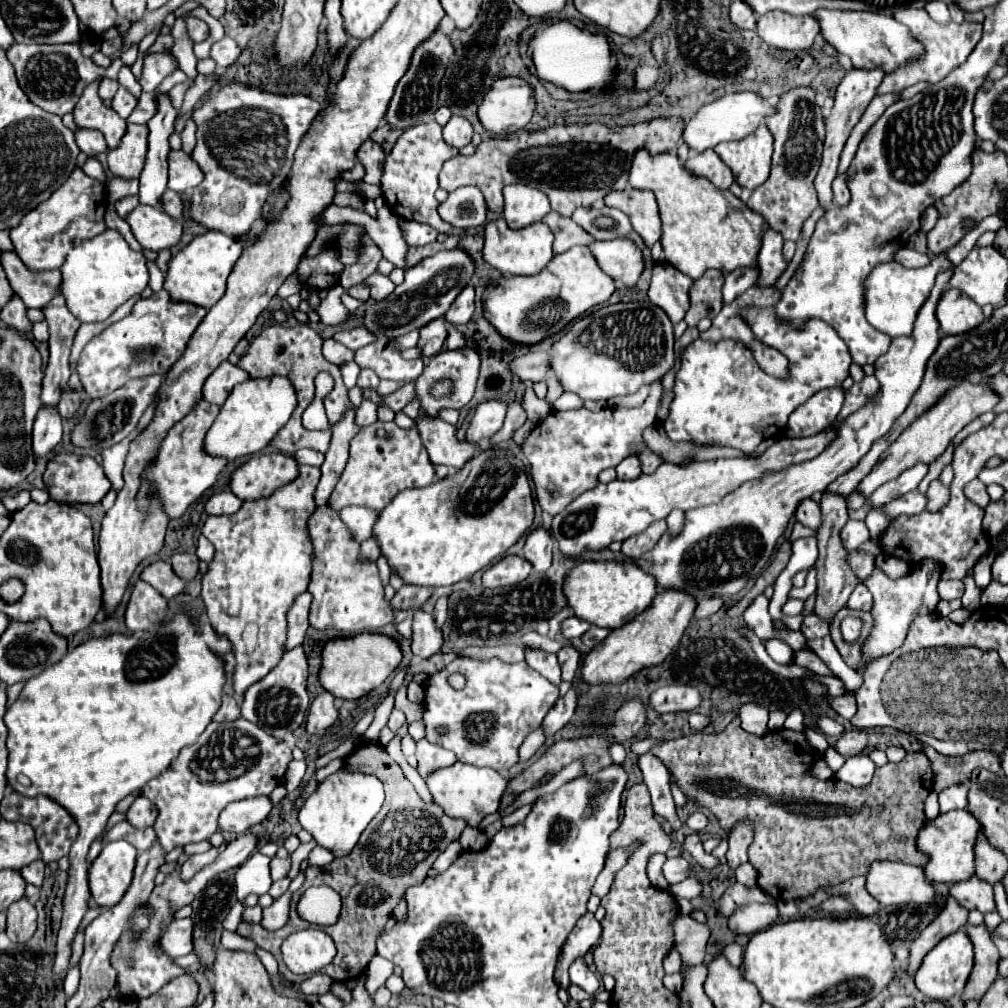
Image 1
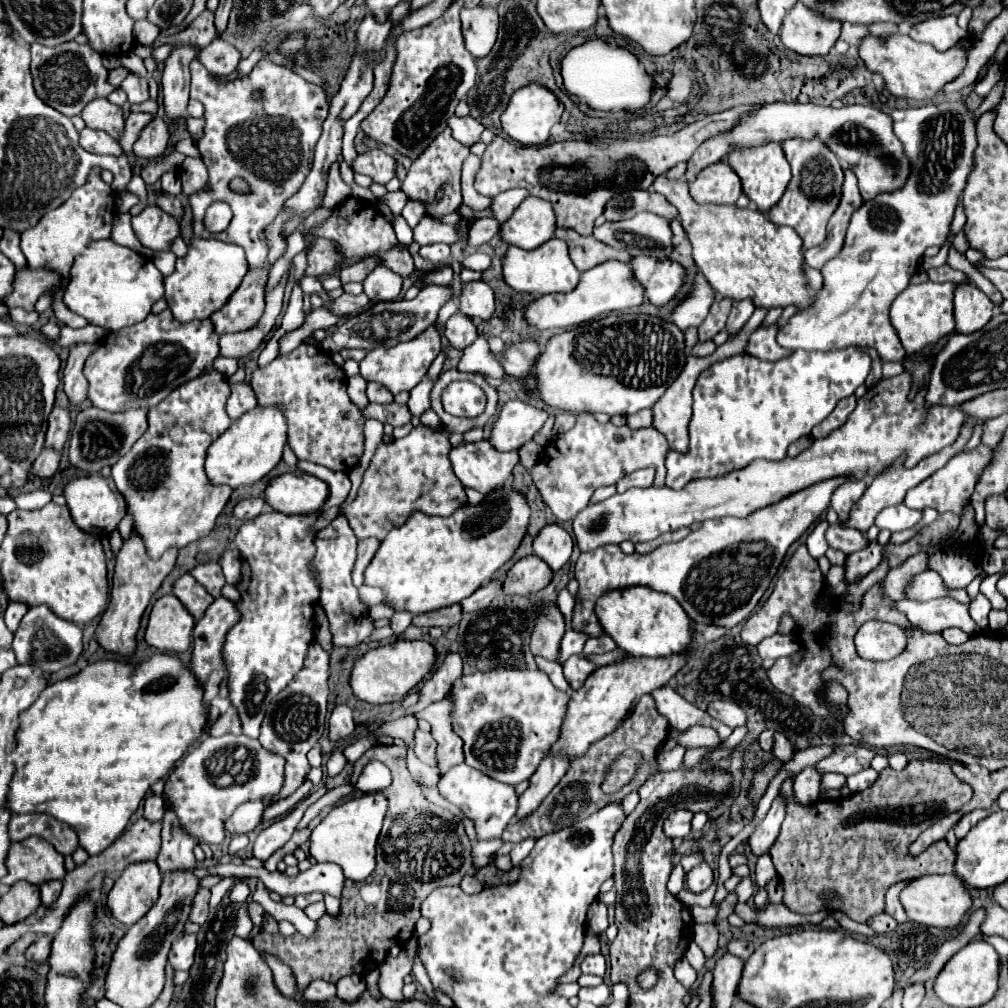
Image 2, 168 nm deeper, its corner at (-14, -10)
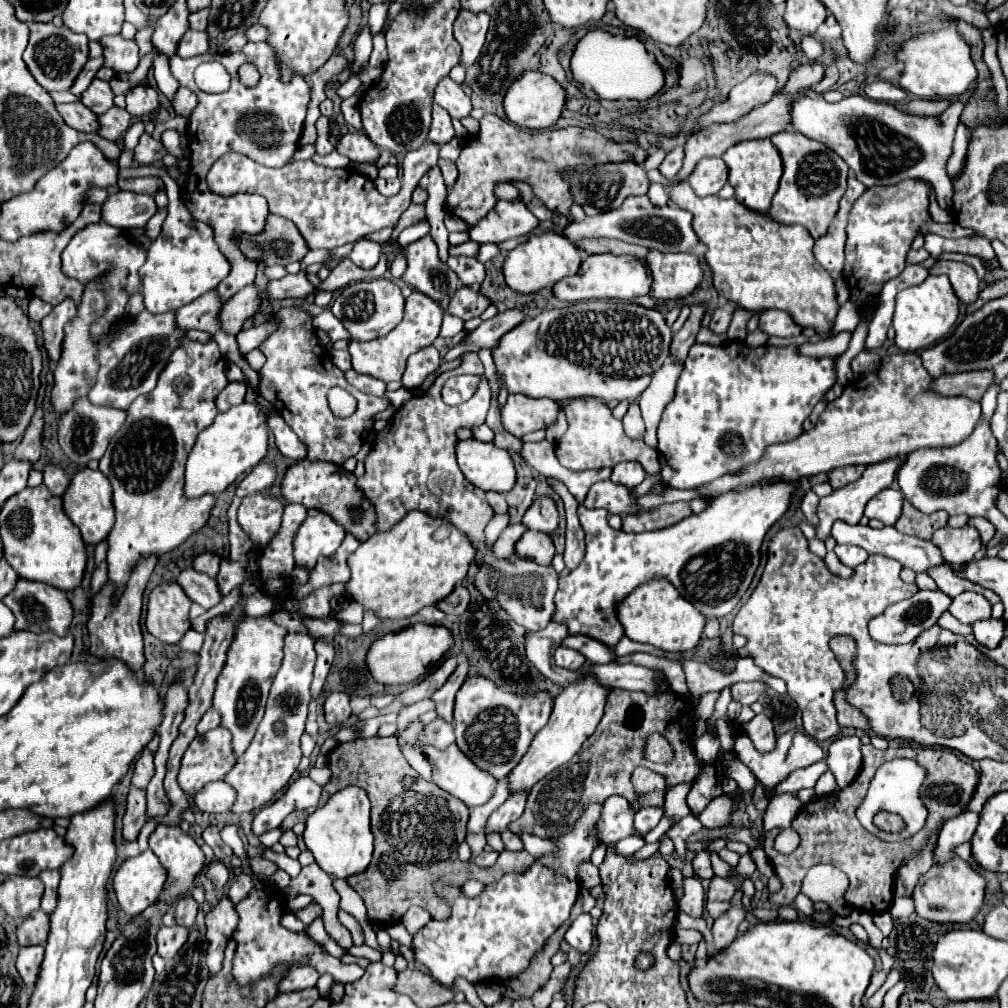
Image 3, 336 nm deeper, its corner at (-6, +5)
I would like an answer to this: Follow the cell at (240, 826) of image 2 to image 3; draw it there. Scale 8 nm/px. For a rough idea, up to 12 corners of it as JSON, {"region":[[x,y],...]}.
{"region":[[210,781],[192,801],[200,811],[226,813],[236,791]]}

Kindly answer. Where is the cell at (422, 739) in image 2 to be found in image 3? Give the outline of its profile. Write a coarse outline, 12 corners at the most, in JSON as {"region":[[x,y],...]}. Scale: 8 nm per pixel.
{"region":[[434,719],[424,729],[424,743],[438,749],[454,743],[454,725]]}

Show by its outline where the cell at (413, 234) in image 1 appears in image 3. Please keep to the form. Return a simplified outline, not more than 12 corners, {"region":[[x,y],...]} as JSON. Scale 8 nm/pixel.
{"region":[[430,235],[394,255],[406,257],[402,281],[440,303],[460,279],[438,257]]}

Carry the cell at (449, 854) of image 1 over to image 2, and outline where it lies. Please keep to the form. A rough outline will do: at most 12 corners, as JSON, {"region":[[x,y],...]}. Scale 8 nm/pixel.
{"region":[[458,764],[440,794],[496,840],[516,816],[514,786]]}

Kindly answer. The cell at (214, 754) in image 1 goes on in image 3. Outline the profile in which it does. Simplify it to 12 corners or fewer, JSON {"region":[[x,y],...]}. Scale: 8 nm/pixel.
{"region":[[230,731],[198,735],[182,757],[178,783],[188,797],[236,763]]}

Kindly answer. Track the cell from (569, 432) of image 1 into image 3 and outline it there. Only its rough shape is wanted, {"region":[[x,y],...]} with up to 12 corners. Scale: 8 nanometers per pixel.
{"region":[[604,401],[564,405],[568,431],[556,445],[572,471],[642,463],[656,449],[632,441]]}

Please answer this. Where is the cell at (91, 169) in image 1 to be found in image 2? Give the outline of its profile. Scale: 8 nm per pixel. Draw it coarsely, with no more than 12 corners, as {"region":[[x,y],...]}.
{"region":[[134,174],[128,188],[130,194],[138,196],[148,206],[148,194],[144,180]]}

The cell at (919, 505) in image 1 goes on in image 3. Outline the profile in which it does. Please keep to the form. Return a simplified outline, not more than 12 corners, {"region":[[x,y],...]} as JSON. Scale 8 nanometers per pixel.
{"region":[[884,489],[868,501],[864,515],[894,525],[902,513],[902,493]]}

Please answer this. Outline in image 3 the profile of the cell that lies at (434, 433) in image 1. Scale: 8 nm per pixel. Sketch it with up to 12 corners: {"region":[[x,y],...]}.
{"region":[[460,441],[458,465],[484,491],[508,493],[516,483],[506,449]]}

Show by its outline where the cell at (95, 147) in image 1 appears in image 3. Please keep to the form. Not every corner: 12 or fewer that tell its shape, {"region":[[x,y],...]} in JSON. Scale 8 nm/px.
{"region":[[54,103],[66,125],[94,133],[96,115],[76,103]]}

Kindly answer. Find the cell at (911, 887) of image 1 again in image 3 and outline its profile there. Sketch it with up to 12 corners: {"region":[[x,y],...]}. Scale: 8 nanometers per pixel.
{"region":[[954,857],[922,875],[922,919],[970,923],[986,879]]}

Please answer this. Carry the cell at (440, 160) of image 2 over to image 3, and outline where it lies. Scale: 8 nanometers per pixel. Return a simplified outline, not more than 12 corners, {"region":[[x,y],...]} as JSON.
{"region":[[432,105],[430,141],[440,145],[454,137],[446,109]]}

